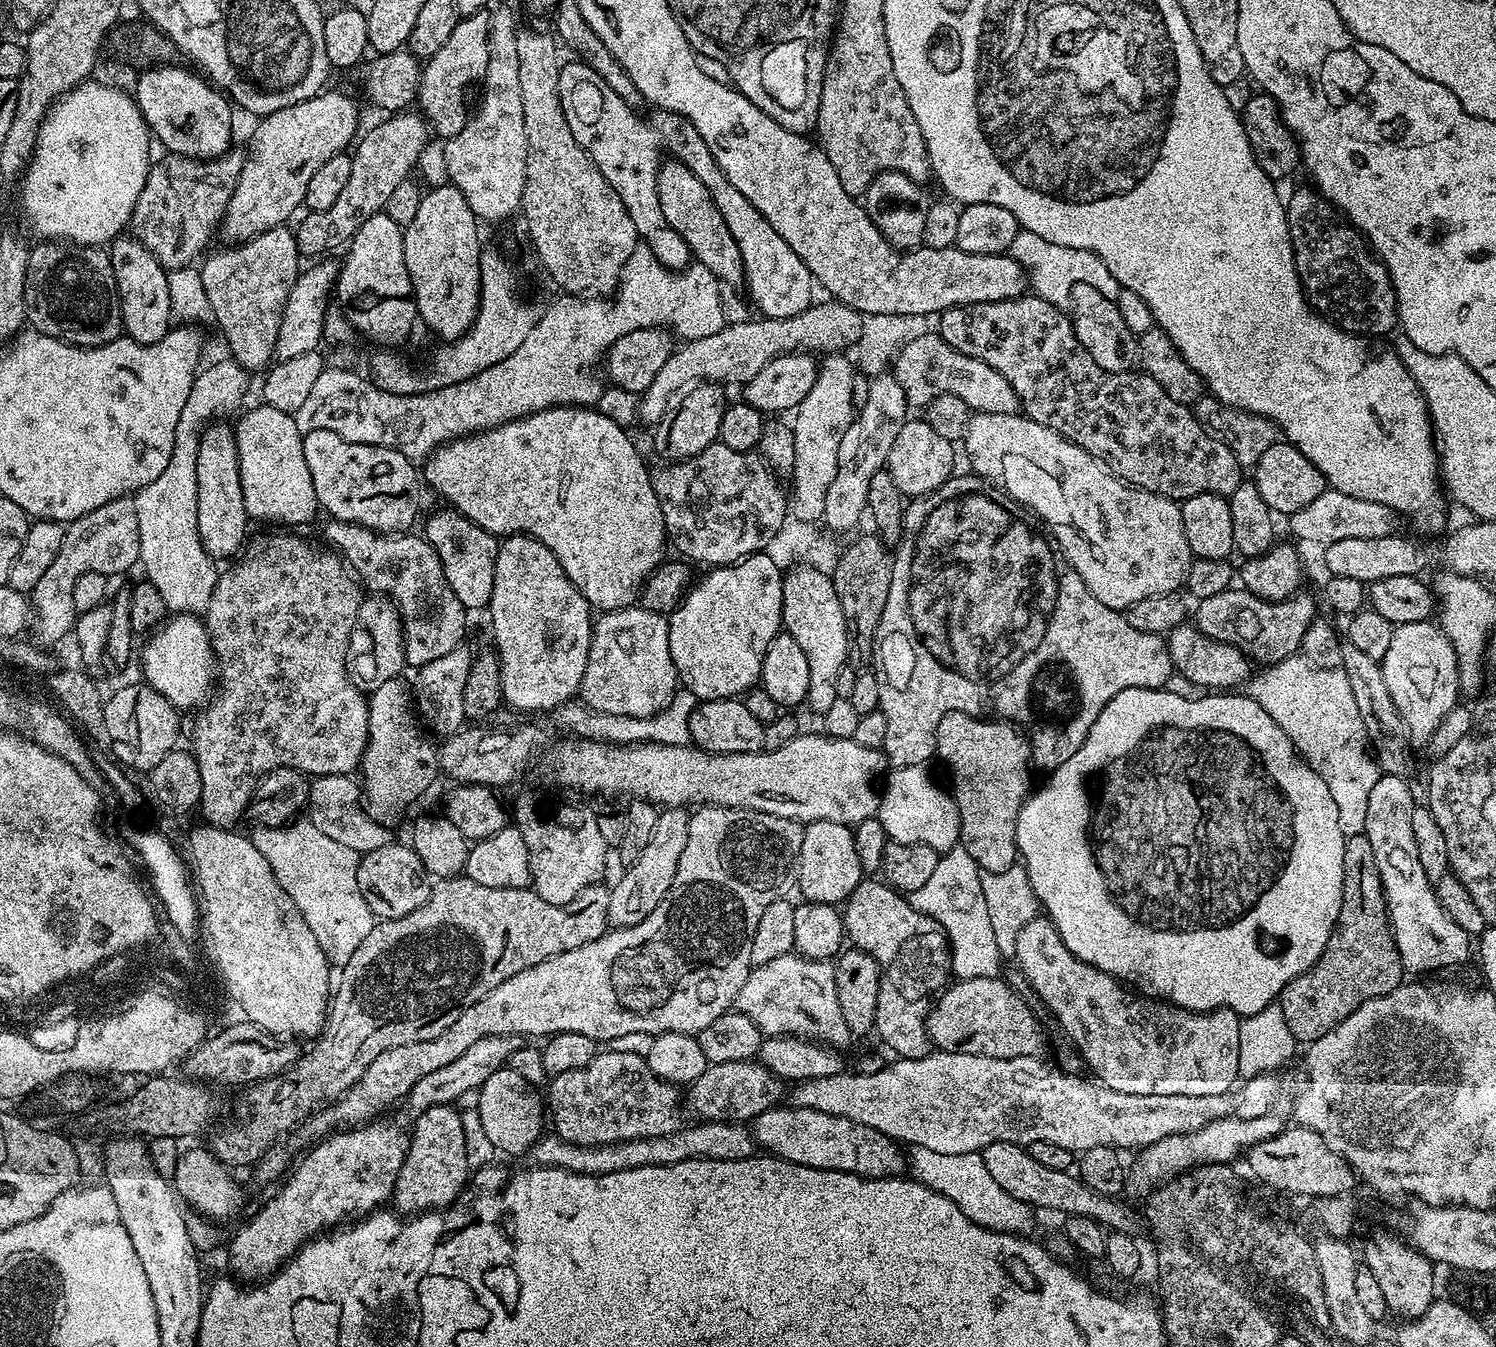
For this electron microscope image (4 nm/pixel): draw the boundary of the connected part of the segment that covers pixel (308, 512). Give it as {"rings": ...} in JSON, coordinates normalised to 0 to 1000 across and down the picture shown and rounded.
{"rings":[[[177,300],[166,305],[157,314],[158,330],[160,336],[160,350],[162,355],[162,375],[168,385],[184,386],[191,389],[202,389],[213,380],[210,358],[205,345],[203,321],[199,318],[197,310]]]}

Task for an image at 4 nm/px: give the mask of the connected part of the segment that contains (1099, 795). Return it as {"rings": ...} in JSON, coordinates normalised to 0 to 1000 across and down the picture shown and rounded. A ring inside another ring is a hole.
{"rings":[[[756,511],[750,512],[750,515],[745,515],[742,521],[734,530],[731,539],[729,539],[727,547],[721,557],[718,557],[716,563],[713,563],[710,569],[703,571],[701,580],[695,586],[691,587],[684,595],[683,601],[680,604],[680,613],[679,614],[679,631],[683,642],[687,647],[689,658],[695,668],[695,673],[697,675],[703,687],[707,690],[710,699],[723,714],[737,720],[740,725],[745,725],[747,728],[757,734],[761,735],[765,740],[772,741],[776,744],[786,746],[787,748],[792,748],[796,751],[810,751],[812,748],[822,748],[827,754],[831,756],[841,753],[846,746],[851,745],[862,728],[868,726],[886,705],[886,699],[893,687],[894,676],[897,673],[897,658],[898,657],[898,625],[897,613],[894,613],[894,598],[892,598],[892,592],[889,592],[889,586],[886,581],[871,564],[866,555],[860,548],[857,539],[841,524],[834,515],[802,515],[800,520],[796,520],[794,517],[788,517],[786,514],[781,514],[774,511]]]}

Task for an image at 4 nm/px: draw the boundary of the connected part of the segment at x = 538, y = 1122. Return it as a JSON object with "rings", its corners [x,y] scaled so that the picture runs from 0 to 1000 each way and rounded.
{"rings":[[[339,791],[328,797],[320,808],[321,820],[319,826],[324,841],[334,856],[351,857],[363,843],[362,833],[364,831],[364,834],[365,824],[363,814],[360,811],[357,805]]]}

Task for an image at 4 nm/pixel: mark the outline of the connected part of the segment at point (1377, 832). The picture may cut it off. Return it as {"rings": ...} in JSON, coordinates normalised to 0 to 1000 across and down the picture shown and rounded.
{"rings":[[[923,575],[922,579],[918,581],[916,595],[913,595],[911,620],[918,631],[918,640],[922,647],[924,661],[928,670],[928,684],[939,722],[960,722],[981,711],[983,693],[964,676],[959,655],[953,652],[953,646],[951,646],[951,640],[948,640],[944,610],[947,598],[940,583],[939,578],[927,575]]]}

